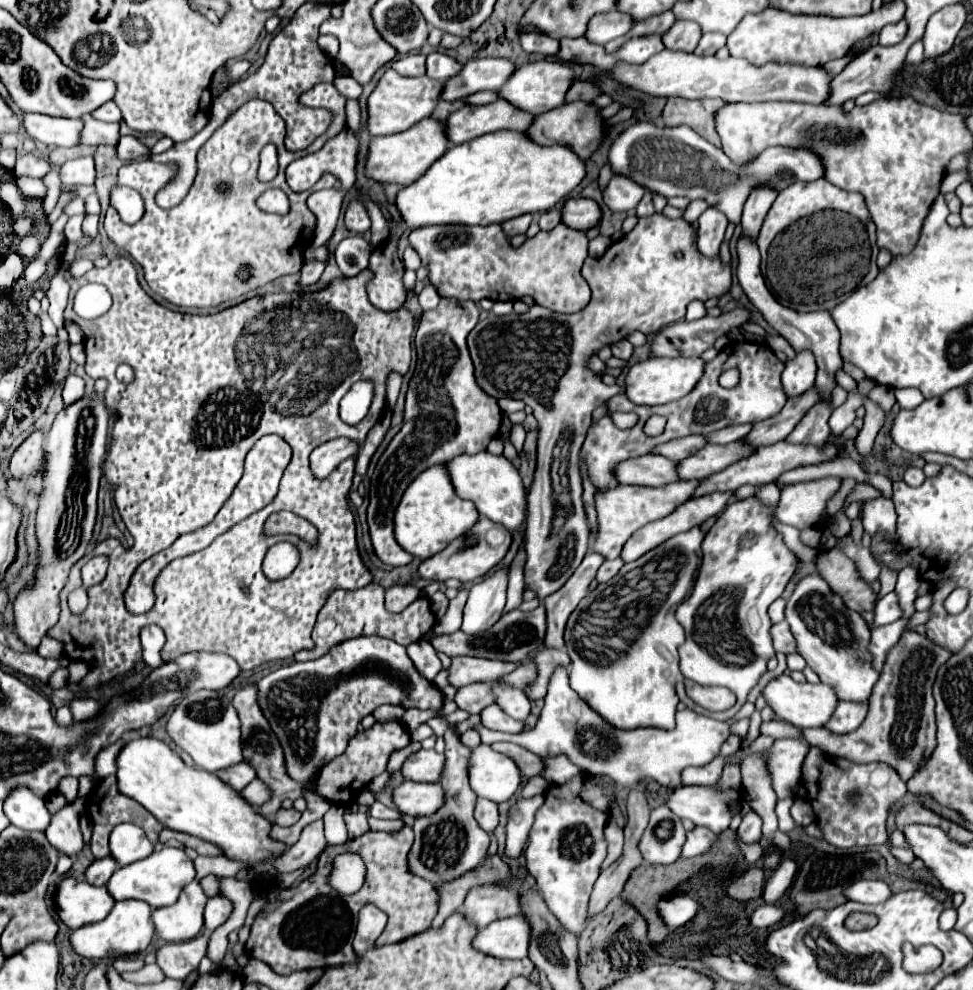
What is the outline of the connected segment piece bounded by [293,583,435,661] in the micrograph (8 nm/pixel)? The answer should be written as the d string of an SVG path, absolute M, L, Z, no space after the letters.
M367 585L355 591L345 591L345 589L335 589L329 597L329 601L323 605L323 609L319 611L319 619L313 631L313 649L305 649L301 653L295 653L293 661L311 661L317 659L321 655L325 655L325 651L337 643L343 643L347 639L353 637L361 637L361 635L379 635L379 637L387 637L397 641L399 645L409 645L419 641L435 623L435 615L431 613L429 601L425 597L419 597L417 601L413 601L405 611L401 613L389 613L383 605L385 597L385 589L381 585Z

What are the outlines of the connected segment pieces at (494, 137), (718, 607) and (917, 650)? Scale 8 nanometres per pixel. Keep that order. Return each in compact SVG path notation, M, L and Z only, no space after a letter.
M495 131L473 141L449 147L415 183L403 187L395 197L395 207L407 229L427 225L493 225L525 213L545 213L563 201L585 177L583 161L569 147L541 147L517 131Z
M757 497L729 503L709 529L701 547L703 563L695 589L675 613L685 629L685 643L679 647L681 673L699 685L731 689L737 695L737 703L729 711L711 713L687 697L683 683L677 683L677 695L691 711L727 721L745 705L749 691L765 673L767 661L775 657L769 639L771 619L767 607L781 597L797 571L799 559L787 549L781 533L773 527L771 507L765 507Z
M905 631L899 643L889 651L885 671L879 677L873 695L869 699L869 713L863 725L847 735L833 735L831 731L801 729L801 735L811 747L819 747L831 757L841 757L853 763L887 763L897 771L903 781L909 781L917 769L921 769L935 749L935 703L931 685L937 669L949 659L947 651L937 649L925 635L917 631Z

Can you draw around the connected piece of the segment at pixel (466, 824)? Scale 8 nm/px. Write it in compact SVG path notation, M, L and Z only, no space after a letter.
M453 727L447 729L445 733L445 767L443 767L443 775L439 779L439 785L445 791L445 803L441 809L437 809L433 815L425 815L425 817L417 817L413 823L413 831L415 831L415 843L409 851L409 869L425 879L429 879L433 885L441 885L449 879L457 879L461 877L461 873L465 871L473 871L473 867L481 865L481 859L485 859L487 849L489 849L489 835L477 825L475 817L473 817L473 809L475 809L475 801L477 795L473 795L471 787L469 787L469 777L467 777L467 763L469 763L469 755L471 749L467 749L461 741L459 735L455 735Z

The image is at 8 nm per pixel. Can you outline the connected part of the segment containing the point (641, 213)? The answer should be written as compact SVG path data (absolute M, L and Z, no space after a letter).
M645 193L643 199L641 199L641 203L635 207L635 215L637 217L649 217L653 213L655 213L655 207L651 203L651 193Z

